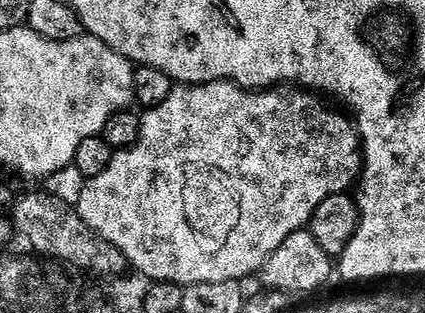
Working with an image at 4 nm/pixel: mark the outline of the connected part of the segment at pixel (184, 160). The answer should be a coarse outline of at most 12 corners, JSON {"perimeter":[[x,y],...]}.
{"perimeter":[[177,85],[78,215],[150,282],[244,282],[363,168],[300,87]]}

